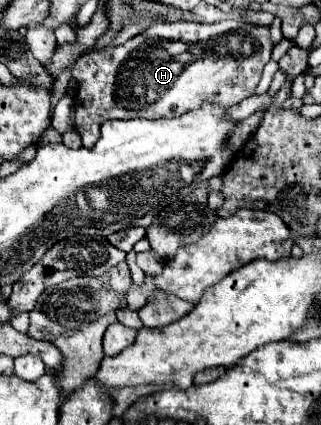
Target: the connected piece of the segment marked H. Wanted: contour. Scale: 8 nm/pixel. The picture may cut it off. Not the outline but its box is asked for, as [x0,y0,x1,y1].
[72,21,272,147]

